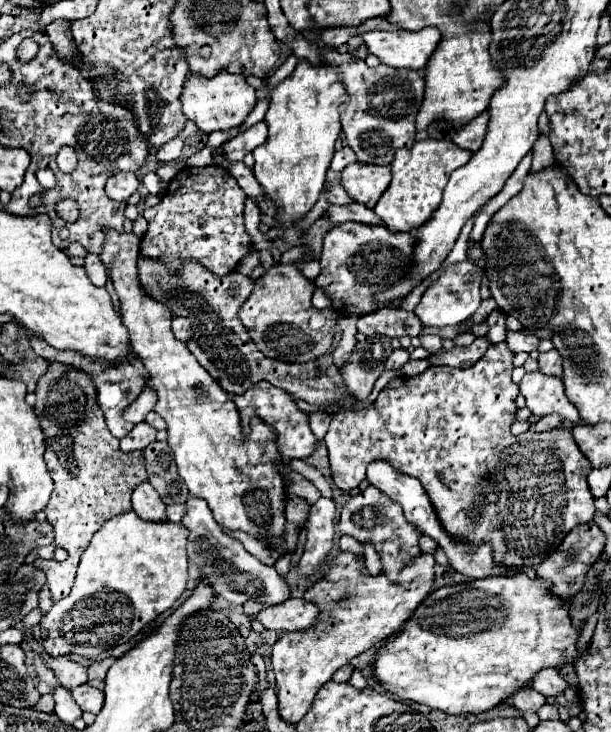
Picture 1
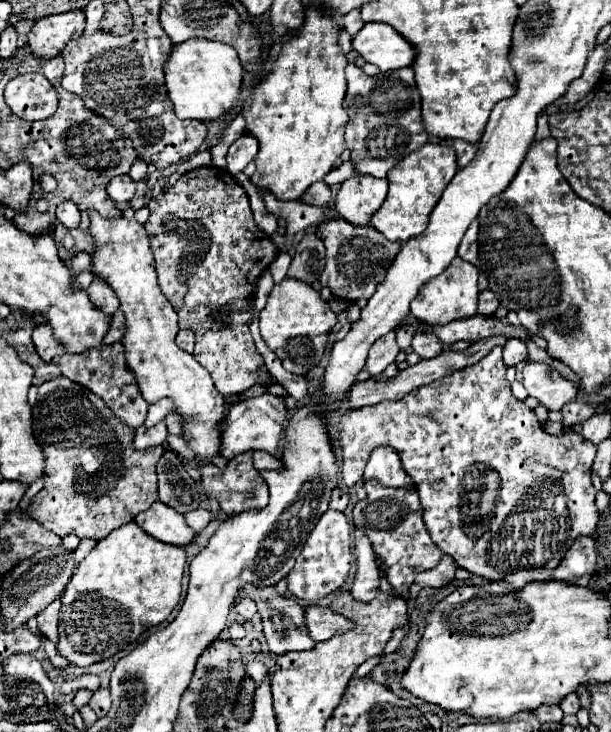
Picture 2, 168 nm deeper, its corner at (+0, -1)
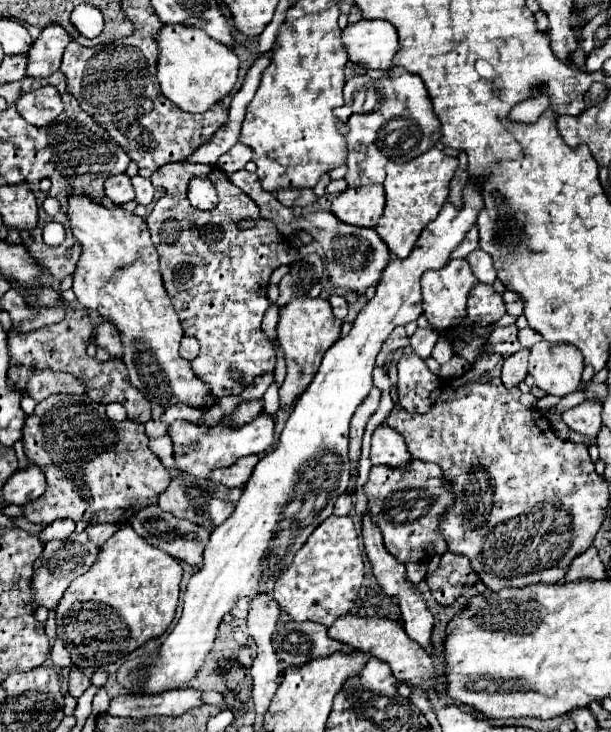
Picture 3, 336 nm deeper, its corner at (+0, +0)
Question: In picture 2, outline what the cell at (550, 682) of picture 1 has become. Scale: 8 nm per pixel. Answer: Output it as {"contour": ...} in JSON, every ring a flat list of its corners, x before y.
{"contour":[[574,693,574,695,568,695,562,703,560,703,560,707,562,707,562,711,566,713,566,715,576,715,578,711,580,711,580,699,578,699,578,695]]}

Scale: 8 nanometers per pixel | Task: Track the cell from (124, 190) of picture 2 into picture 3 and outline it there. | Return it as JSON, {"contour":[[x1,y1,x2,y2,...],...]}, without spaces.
{"contour":[[116,174,110,176,106,180,106,196,114,202,114,204,124,204,134,200,134,188,130,184,130,176,128,174]]}

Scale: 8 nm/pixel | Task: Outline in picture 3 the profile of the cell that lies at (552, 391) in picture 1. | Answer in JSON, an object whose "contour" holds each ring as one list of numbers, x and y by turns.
{"contour":[[544,340,532,346,528,374,546,394,562,398,578,390,582,370,582,354,574,346,550,344]]}

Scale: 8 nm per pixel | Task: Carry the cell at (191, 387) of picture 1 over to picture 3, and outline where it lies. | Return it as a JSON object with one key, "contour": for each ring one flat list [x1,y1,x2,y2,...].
{"contour":[[70,196,70,210,68,210,70,226,76,236,76,240,82,246,82,256,78,260,78,266,74,270,74,294,76,300,86,306,100,312,100,316,112,320,120,332,122,338,122,360,128,368,130,384,138,388,152,404,158,402,184,402,194,408,204,408,206,398,210,396,210,386,198,378,190,366,190,360,184,360,178,354,178,346,182,340,182,326,178,322,176,310,164,290,162,278,160,278,160,262,156,248,150,240,150,232,144,218,138,218,132,212,126,212,122,208,108,210,102,204,96,204,88,200,86,196]]}

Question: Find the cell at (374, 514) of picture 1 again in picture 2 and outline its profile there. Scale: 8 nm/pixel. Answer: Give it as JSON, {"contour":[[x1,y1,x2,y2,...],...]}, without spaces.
{"contour":[[378,479,366,481,366,499,358,501,352,517,354,525,364,529,366,535,372,541,374,553,378,553,386,565,386,579,392,583,392,587,406,595,408,587,412,585,414,577,422,571,428,571,436,567,442,559,442,551,438,545,430,539,430,533,426,531,424,519,422,519,422,505,418,491,414,487,384,487]]}

